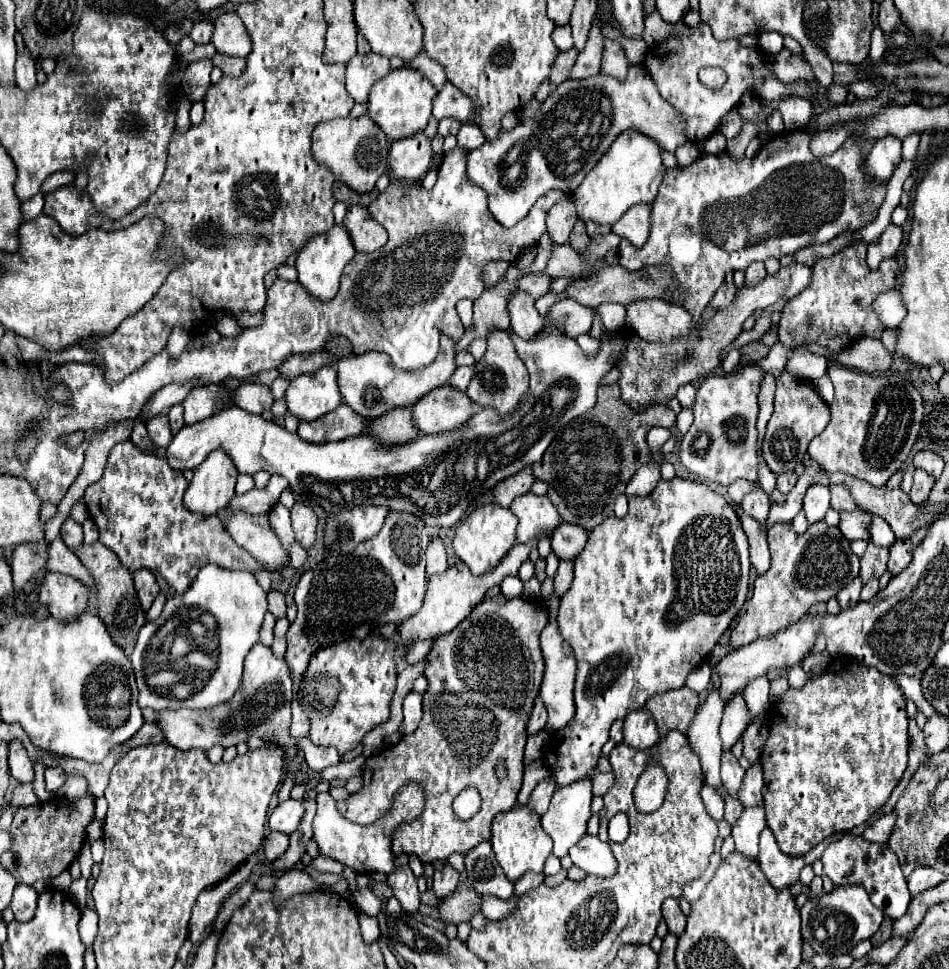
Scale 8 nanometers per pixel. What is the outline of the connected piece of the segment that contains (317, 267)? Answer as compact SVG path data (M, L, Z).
M335 224L325 234L311 238L305 244L305 248L299 252L297 262L295 262L297 272L299 272L297 282L317 300L323 300L323 302L333 300L337 290L339 290L339 278L343 274L343 268L353 256L355 256L355 248L351 244L351 236L347 236L347 230L341 224Z

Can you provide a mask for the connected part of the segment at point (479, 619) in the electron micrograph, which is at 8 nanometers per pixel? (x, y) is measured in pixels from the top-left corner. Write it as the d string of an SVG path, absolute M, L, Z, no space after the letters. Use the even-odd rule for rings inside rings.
M499 594L495 598L485 598L483 604L477 604L475 612L471 612L471 616L467 616L467 620L463 620L455 630L437 636L427 654L427 668L423 672L429 686L423 694L423 716L419 728L413 734L403 736L399 744L385 748L373 758L367 758L363 770L363 788L357 794L351 794L345 806L343 802L337 802L339 812L355 824L369 826L379 818L379 814L391 808L395 790L409 784L411 780L419 780L425 786L427 806L417 820L401 824L395 830L391 848L393 854L415 854L421 862L435 862L445 860L453 852L465 856L479 842L489 840L491 820L499 812L507 812L517 804L517 792L523 780L523 748L527 742L525 728L545 670L539 634L547 622L549 616L539 602L523 598L507 600L503 594ZM499 758L505 758L507 764L507 776L503 780L497 780L495 776ZM469 786L479 790L481 808L469 820L459 820L453 812L453 800Z

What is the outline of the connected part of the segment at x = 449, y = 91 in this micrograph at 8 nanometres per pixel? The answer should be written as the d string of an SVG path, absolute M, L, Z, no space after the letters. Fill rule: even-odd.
M451 82L445 84L433 100L433 116L437 120L451 116L465 124L465 122L471 122L473 112L475 112L475 108L473 108L471 100L463 92L459 92Z

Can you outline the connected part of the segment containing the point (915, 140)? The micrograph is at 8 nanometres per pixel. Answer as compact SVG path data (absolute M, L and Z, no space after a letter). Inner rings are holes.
M907 136L907 140L903 140L903 160L911 160L915 156L917 144L919 144L919 136Z

